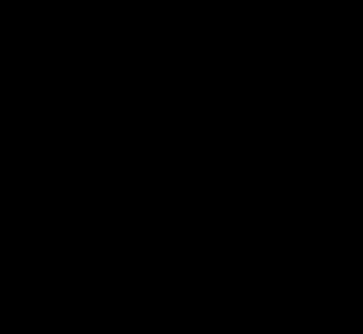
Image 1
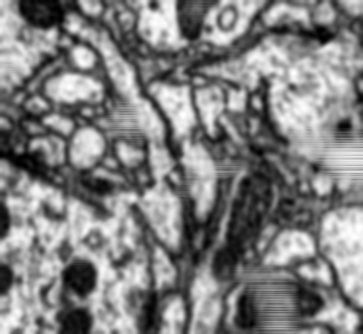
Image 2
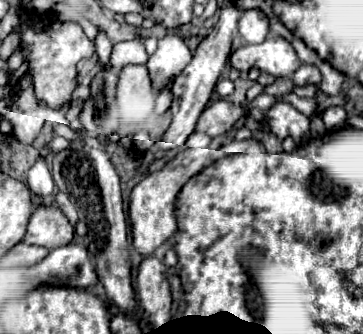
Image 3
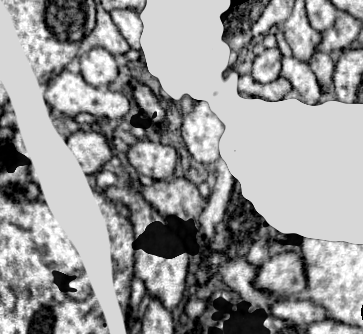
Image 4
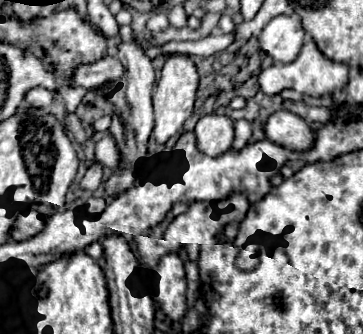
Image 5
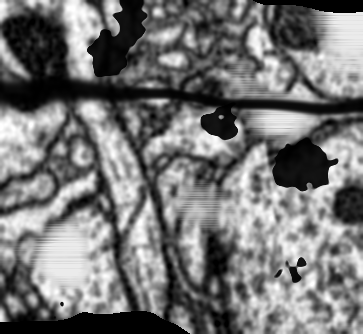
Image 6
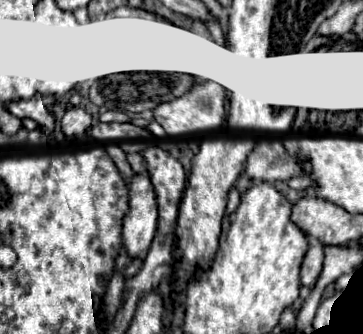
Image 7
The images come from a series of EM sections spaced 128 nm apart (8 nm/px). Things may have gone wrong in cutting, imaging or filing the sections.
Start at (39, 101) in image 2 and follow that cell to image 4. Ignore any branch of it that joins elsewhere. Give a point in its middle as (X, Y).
(9, 119)

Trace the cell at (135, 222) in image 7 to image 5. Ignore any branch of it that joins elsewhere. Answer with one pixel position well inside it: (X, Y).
(168, 278)

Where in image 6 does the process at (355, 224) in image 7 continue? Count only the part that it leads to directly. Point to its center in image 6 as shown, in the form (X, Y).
(40, 186)

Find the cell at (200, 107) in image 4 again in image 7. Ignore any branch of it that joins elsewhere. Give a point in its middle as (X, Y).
(194, 122)

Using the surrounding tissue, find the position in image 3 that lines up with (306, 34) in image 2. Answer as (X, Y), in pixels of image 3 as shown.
(27, 3)

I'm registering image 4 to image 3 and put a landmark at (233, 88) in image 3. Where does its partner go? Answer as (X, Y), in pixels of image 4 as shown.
(126, 133)

